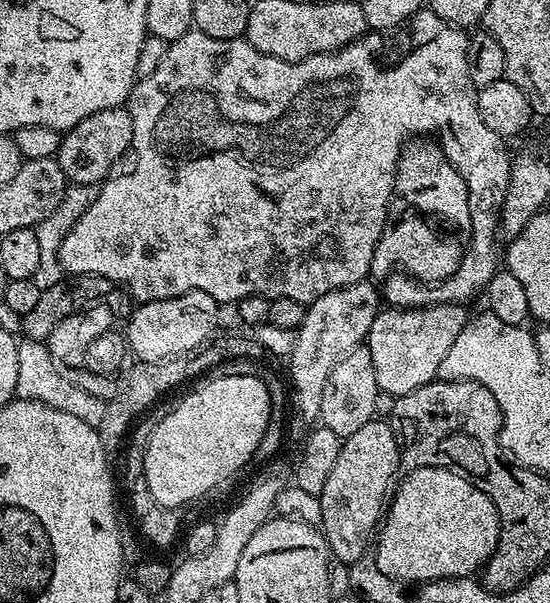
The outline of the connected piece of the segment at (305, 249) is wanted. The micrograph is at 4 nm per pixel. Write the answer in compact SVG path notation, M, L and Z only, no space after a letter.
M196 28L189 30L179 40L169 43L167 56L163 56L159 68L151 72L151 76L138 78L133 84L133 90L129 93L127 109L133 125L133 144L131 147L132 157L137 157L133 162L133 171L130 174L121 174L110 177L100 183L97 198L93 204L79 217L78 223L71 228L66 239L59 248L58 260L66 275L94 274L111 280L114 286L125 291L134 303L154 302L155 300L167 300L175 296L183 296L192 290L207 292L218 304L236 304L242 298L252 294L261 294L270 300L286 298L287 300L299 300L306 304L319 300L319 296L327 296L327 292L335 292L344 286L350 286L356 282L366 281L370 277L371 256L375 256L375 244L379 244L379 236L385 227L385 219L389 217L389 202L393 198L393 189L389 187L389 57L391 36L389 32L366 32L351 44L347 44L338 50L332 50L329 54L311 54L302 62L284 62L275 56L267 56L259 52L244 37L232 38L231 40L215 40Z

